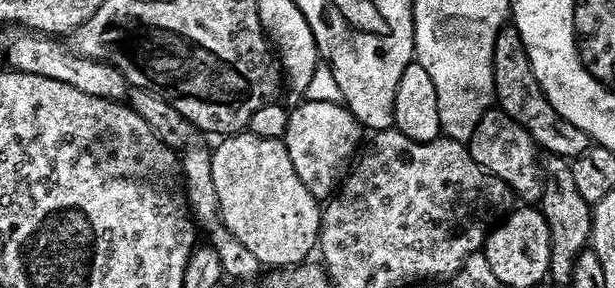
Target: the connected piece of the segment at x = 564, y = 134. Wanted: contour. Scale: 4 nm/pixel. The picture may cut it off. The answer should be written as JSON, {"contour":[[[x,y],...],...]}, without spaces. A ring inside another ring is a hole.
{"contour":[[[504,25],[499,30],[493,49],[493,85],[494,102],[498,110],[509,113],[513,121],[520,123],[544,152],[547,150],[551,155],[564,155],[564,160],[570,161],[592,146],[591,138],[581,129],[577,129],[577,125],[565,121],[565,117],[561,117],[561,113],[557,113],[557,109],[553,109],[553,105],[549,105],[549,101],[543,96],[541,85],[529,65],[521,33],[517,33],[514,25]]]}

